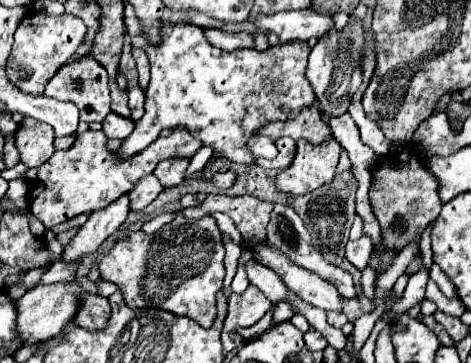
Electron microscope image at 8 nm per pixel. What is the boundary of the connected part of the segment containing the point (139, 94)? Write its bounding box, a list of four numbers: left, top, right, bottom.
[129,89,145,121]

